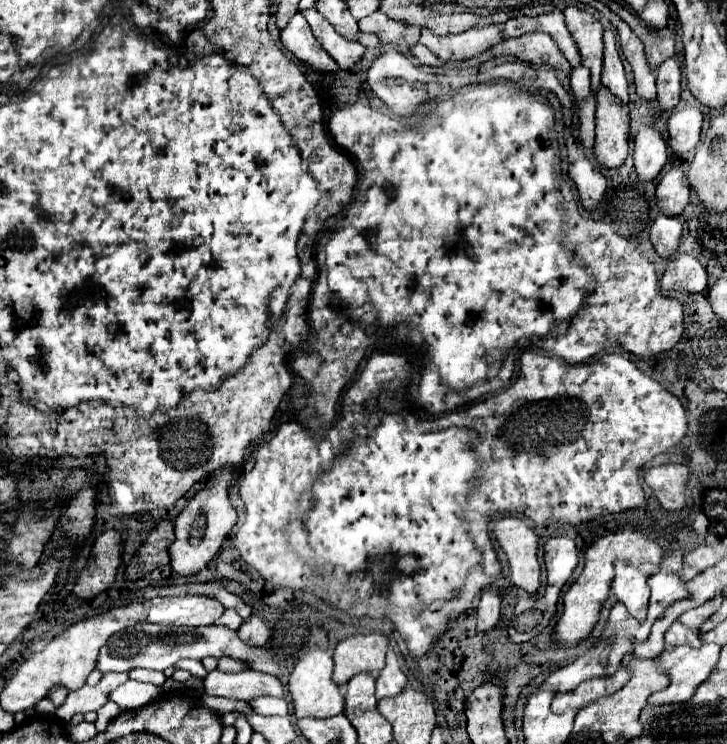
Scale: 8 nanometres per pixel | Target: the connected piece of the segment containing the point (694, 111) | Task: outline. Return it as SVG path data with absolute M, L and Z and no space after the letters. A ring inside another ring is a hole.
M695 106L677 108L669 116L669 146L671 150L681 156L691 152L701 136L703 114Z

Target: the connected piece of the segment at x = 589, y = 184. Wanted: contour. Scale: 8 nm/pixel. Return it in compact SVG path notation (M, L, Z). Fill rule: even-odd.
M583 156L577 158L571 166L569 166L569 178L575 182L577 190L579 190L579 198L585 210L595 210L605 194L607 182L603 174L597 174L595 168L589 164L589 160L585 160Z

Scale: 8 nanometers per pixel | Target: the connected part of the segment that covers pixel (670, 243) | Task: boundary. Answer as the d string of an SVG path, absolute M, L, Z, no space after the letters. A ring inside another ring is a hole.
M657 216L657 220L651 226L651 244L655 246L657 254L661 258L671 258L681 240L681 222L677 218L669 216Z

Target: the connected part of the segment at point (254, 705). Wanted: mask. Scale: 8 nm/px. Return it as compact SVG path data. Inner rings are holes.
M253 698L249 702L251 710L261 716L287 716L289 704L285 698Z

